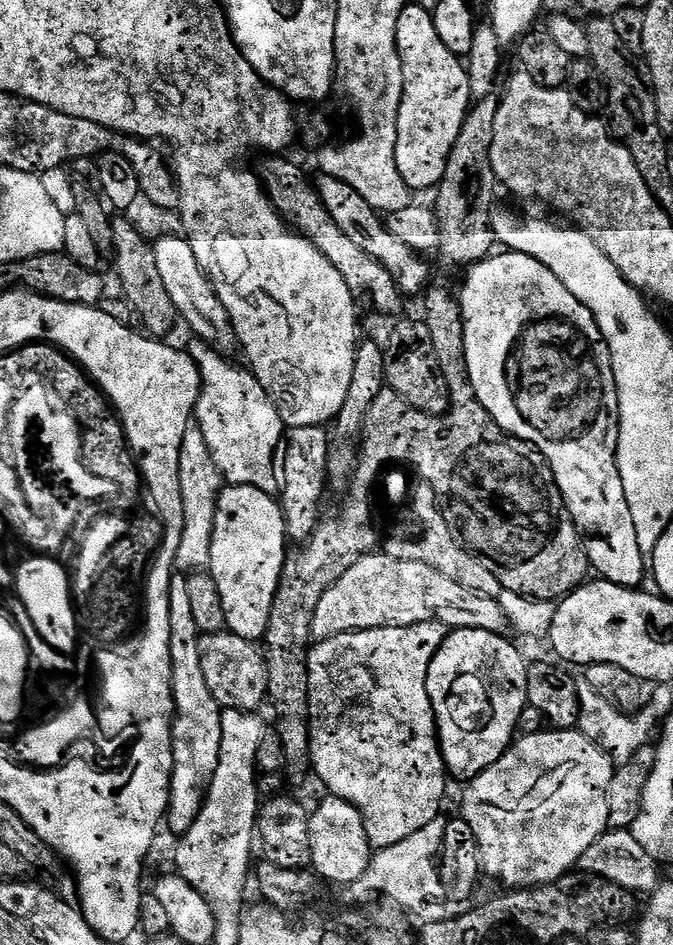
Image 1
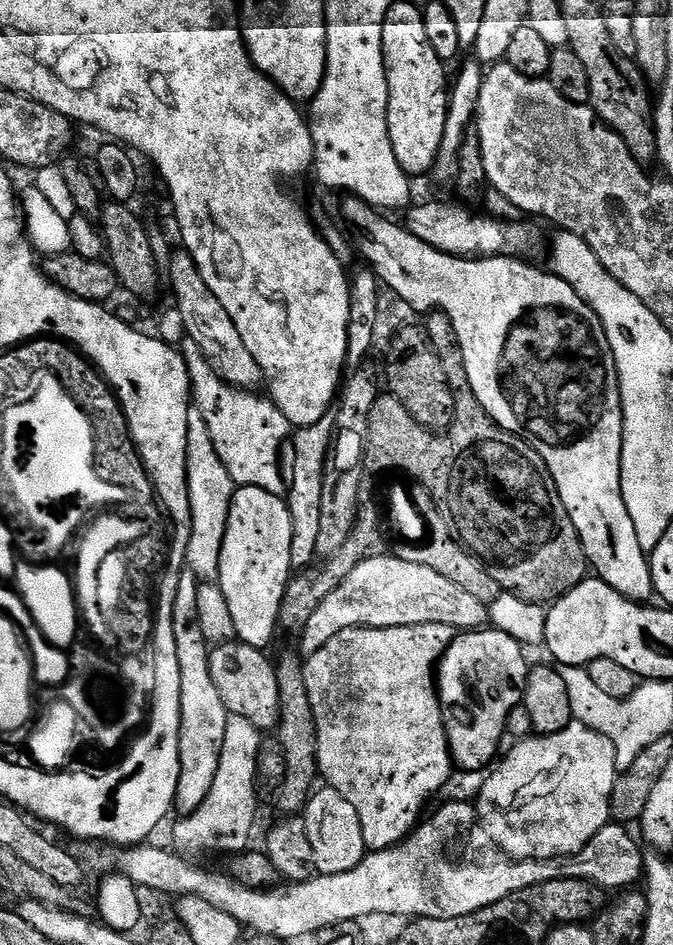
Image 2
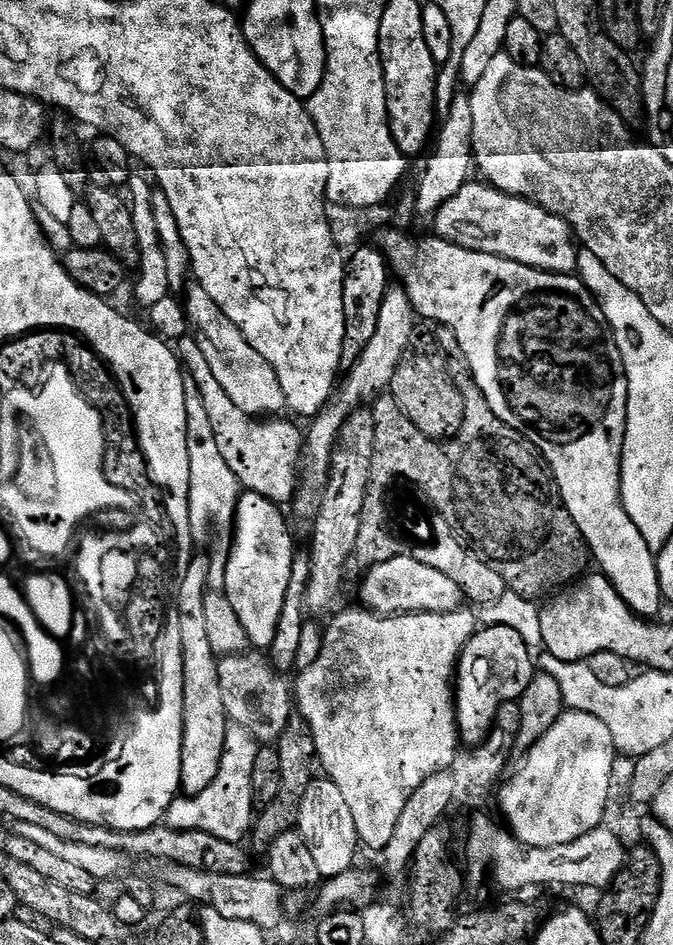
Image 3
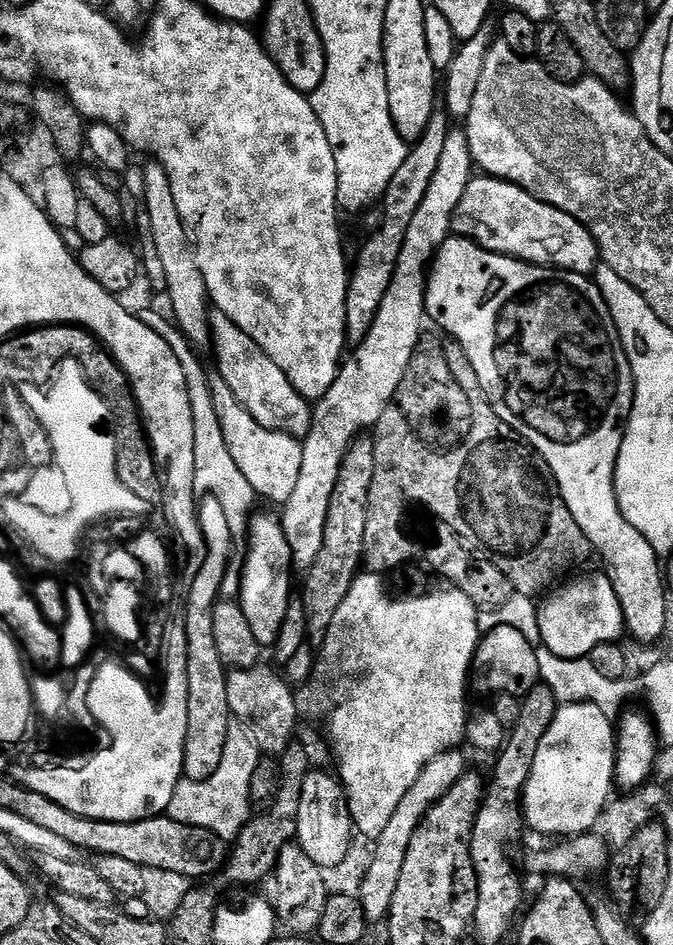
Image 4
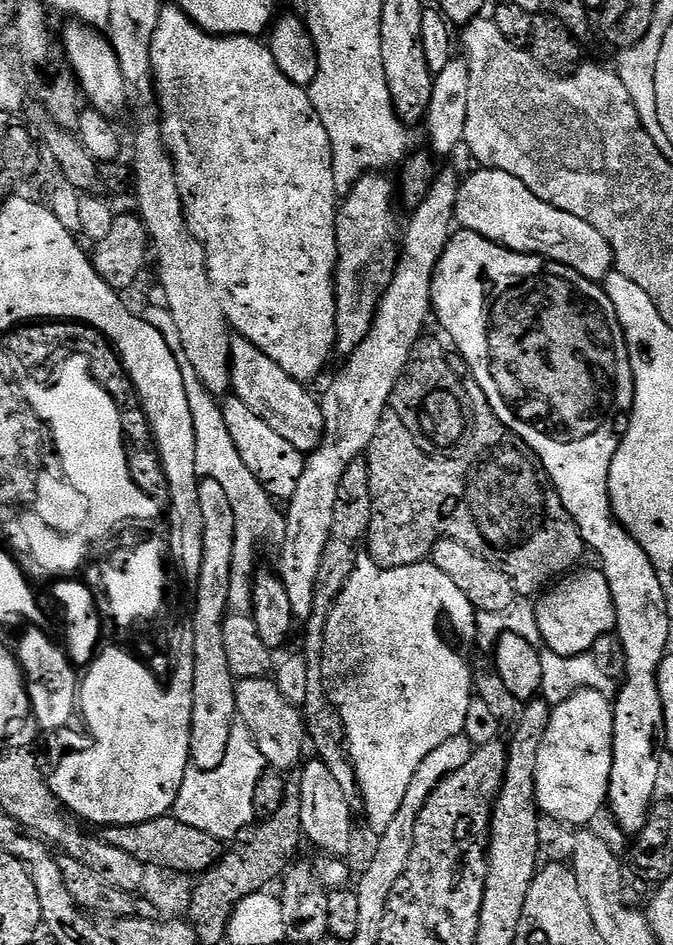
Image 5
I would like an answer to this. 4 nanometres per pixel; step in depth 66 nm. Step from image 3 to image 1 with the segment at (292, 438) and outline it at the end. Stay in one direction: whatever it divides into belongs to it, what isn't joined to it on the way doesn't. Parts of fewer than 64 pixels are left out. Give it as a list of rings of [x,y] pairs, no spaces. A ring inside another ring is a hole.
[[[192,338],[186,345],[186,351],[200,371],[200,397],[196,403],[194,424],[202,430],[202,438],[206,438],[206,446],[218,466],[220,475],[229,485],[245,484],[263,492],[275,493],[278,488],[276,447],[279,445],[280,437],[284,435],[286,425],[278,414],[274,402],[268,397],[252,371],[247,367],[239,368],[238,365],[231,364],[228,361],[229,357],[212,347],[209,341]]]

